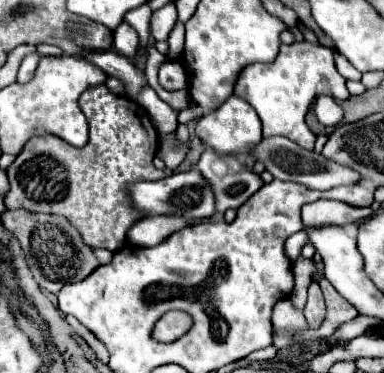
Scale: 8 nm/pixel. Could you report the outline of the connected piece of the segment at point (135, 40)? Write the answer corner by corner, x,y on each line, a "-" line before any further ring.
121,23
117,29
115,29
115,51
121,53
123,57
133,57
137,53
137,47
139,47
139,35
137,31
129,25
129,23

